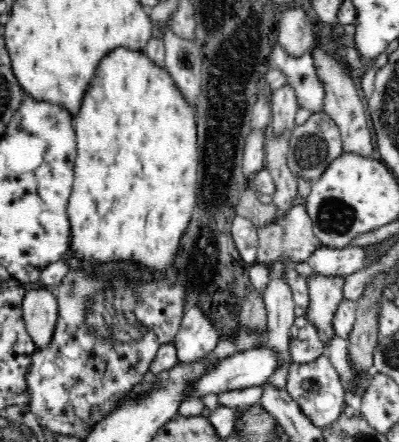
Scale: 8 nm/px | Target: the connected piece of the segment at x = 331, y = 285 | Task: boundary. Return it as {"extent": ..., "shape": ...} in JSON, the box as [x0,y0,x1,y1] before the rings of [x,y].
{"extent":[305,270,345,343],"shape":[[[315,270],[312,272],[306,278],[311,303],[305,315],[307,320],[313,322],[313,326],[317,326],[321,340],[326,343],[330,335],[335,334],[332,317],[338,303],[343,299],[342,289],[345,281],[337,275],[322,275]]]}

